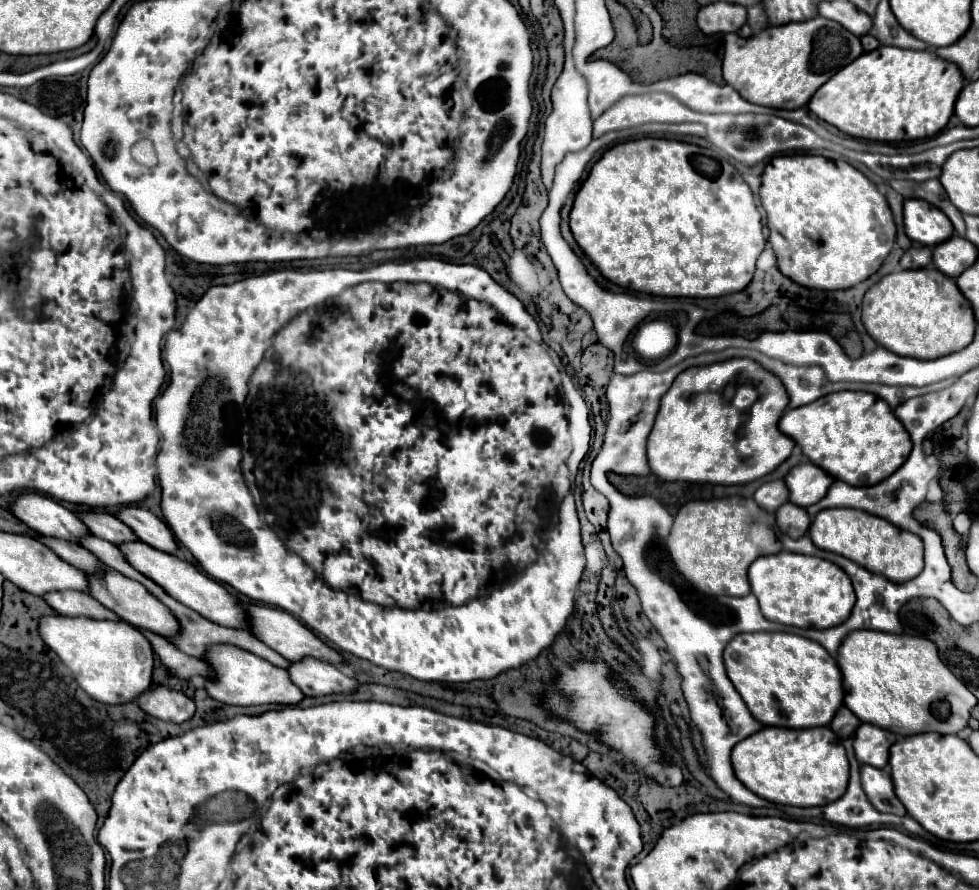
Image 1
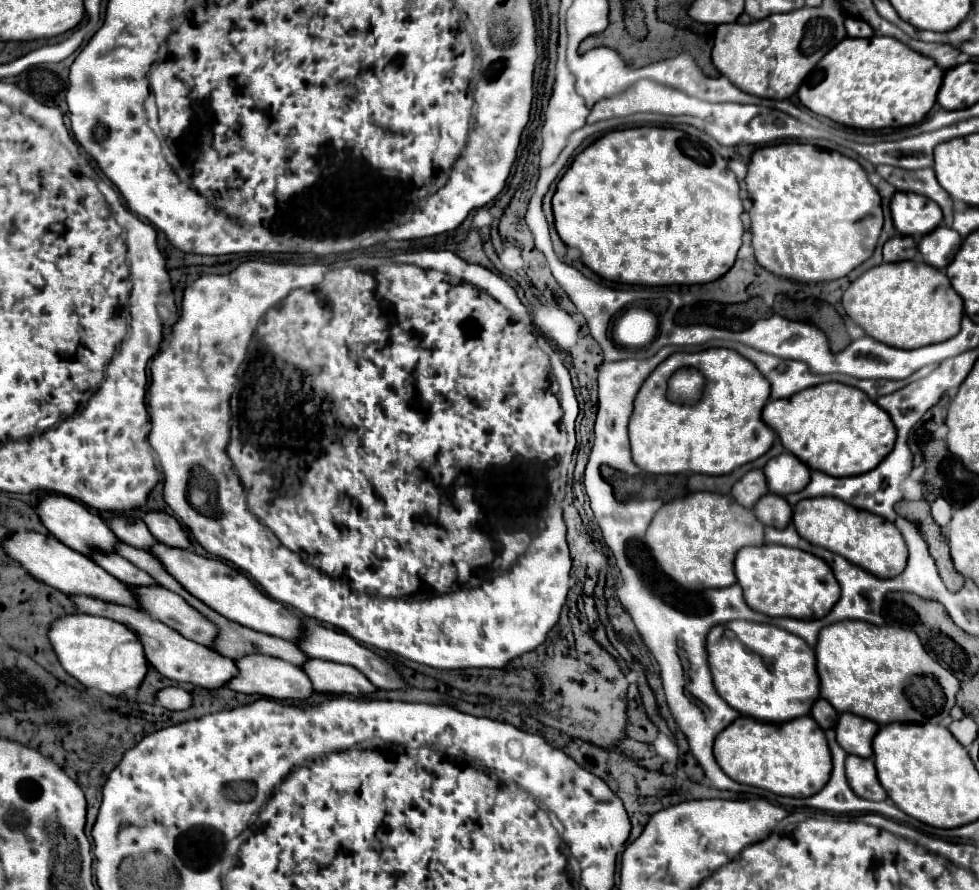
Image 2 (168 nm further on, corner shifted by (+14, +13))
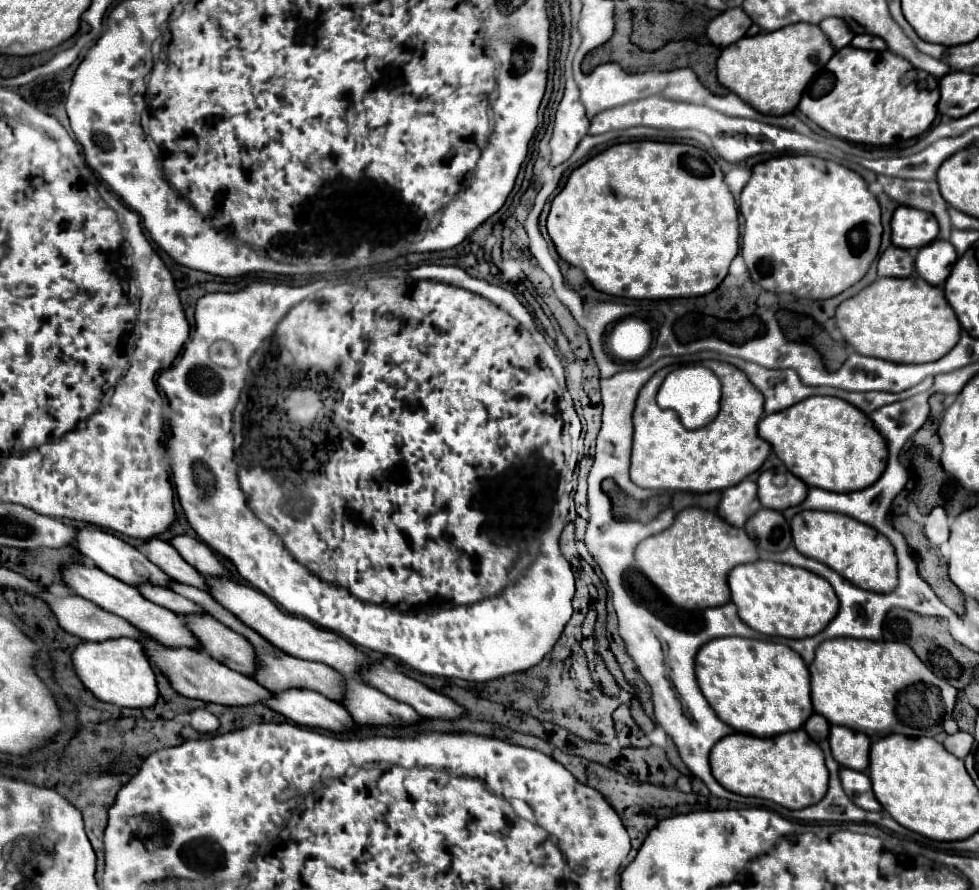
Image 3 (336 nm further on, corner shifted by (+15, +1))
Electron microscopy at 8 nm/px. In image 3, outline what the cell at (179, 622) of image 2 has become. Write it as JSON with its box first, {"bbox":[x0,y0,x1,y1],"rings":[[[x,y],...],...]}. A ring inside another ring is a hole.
{"bbox":[185,616,253,676],"rings":[[[185,616],[185,620],[189,620],[189,628],[197,632],[197,640],[201,640],[201,650],[205,650],[217,662],[229,666],[235,672],[247,676],[253,674],[253,646],[243,636],[225,628],[211,616]],[[247,656],[251,656],[251,662],[247,662]]]}

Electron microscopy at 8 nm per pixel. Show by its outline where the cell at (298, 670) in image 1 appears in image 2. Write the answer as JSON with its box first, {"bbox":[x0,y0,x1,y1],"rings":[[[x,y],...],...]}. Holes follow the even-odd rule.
{"bbox":[302,658,378,696],"rings":[[[310,658],[302,670],[308,672],[314,690],[320,694],[350,694],[350,696],[364,696],[372,694],[378,688],[356,668],[342,666],[328,660]]]}

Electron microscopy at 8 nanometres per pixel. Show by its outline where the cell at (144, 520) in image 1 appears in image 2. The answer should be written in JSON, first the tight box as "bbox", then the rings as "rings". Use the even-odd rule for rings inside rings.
{"bbox":[144,512,192,548],"rings":[[[148,512],[144,520],[158,542],[172,546],[172,548],[190,548],[192,546],[188,530],[174,516],[164,514],[164,512]]]}

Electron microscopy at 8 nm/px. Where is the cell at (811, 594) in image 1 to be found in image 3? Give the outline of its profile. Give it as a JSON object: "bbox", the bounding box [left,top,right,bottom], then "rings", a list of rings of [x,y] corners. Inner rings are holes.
{"bbox":[729,560,839,638],"rings":[[[757,560],[741,564],[729,572],[731,600],[739,608],[739,616],[753,630],[767,636],[807,638],[821,632],[839,610],[839,600],[825,578],[791,564]]]}

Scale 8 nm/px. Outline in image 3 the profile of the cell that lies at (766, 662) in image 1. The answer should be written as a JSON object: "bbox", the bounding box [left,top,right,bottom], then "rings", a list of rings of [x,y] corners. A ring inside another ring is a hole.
{"bbox":[695,638,813,738],"rings":[[[715,638],[695,658],[697,682],[715,714],[737,732],[759,738],[799,730],[813,714],[809,670],[785,644],[751,638]]]}

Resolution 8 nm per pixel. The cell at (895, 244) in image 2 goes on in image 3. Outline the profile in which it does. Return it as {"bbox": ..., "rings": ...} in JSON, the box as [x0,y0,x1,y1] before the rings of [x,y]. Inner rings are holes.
{"bbox":[877,246,913,278],"rings":[[[889,246],[879,262],[877,262],[877,274],[879,276],[893,276],[893,278],[907,278],[913,274],[913,256],[897,246]]]}

